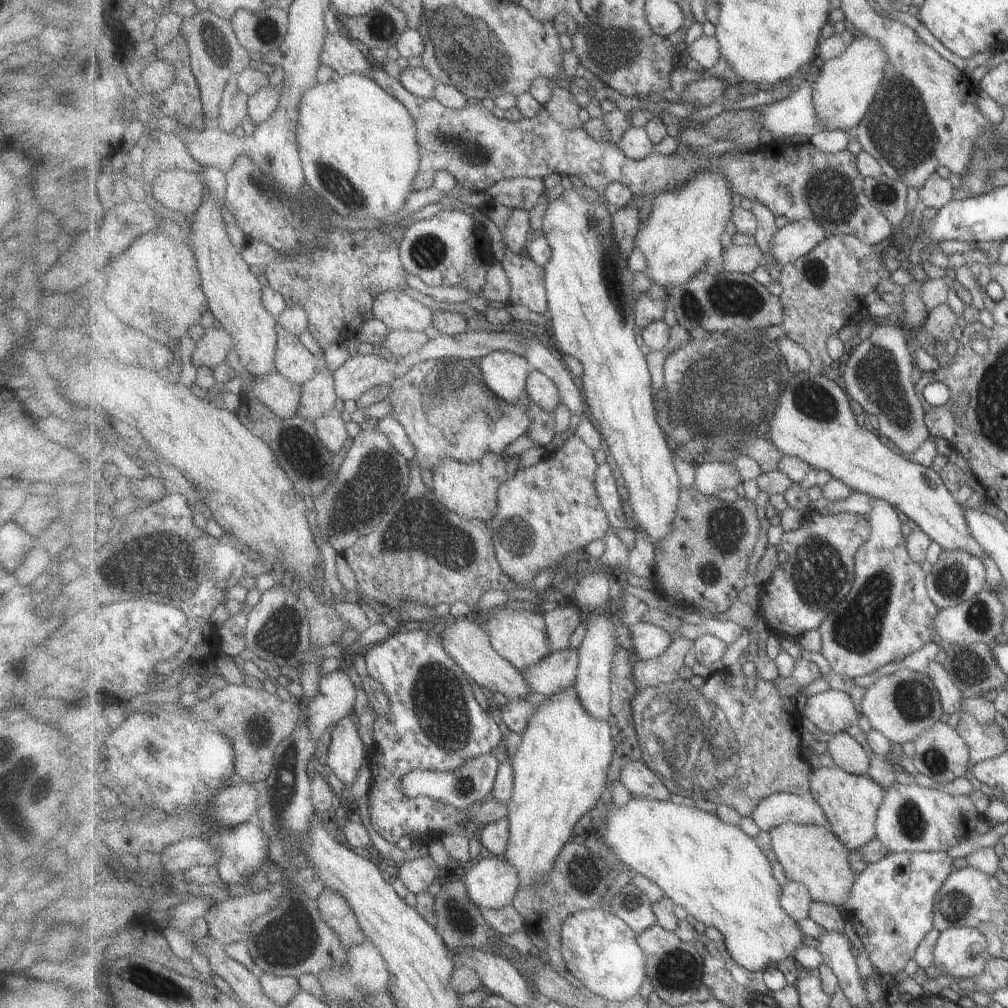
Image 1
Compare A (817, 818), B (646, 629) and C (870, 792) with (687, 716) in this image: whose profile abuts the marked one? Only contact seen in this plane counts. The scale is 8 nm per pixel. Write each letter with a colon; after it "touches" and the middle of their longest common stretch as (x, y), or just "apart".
A: touches (778, 792)
B: apart
C: touches (810, 783)

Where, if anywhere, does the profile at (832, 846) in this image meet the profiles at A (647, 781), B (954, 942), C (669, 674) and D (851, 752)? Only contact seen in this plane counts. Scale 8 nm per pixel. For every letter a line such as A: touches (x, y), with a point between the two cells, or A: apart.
A: apart
B: apart
C: apart
D: apart

